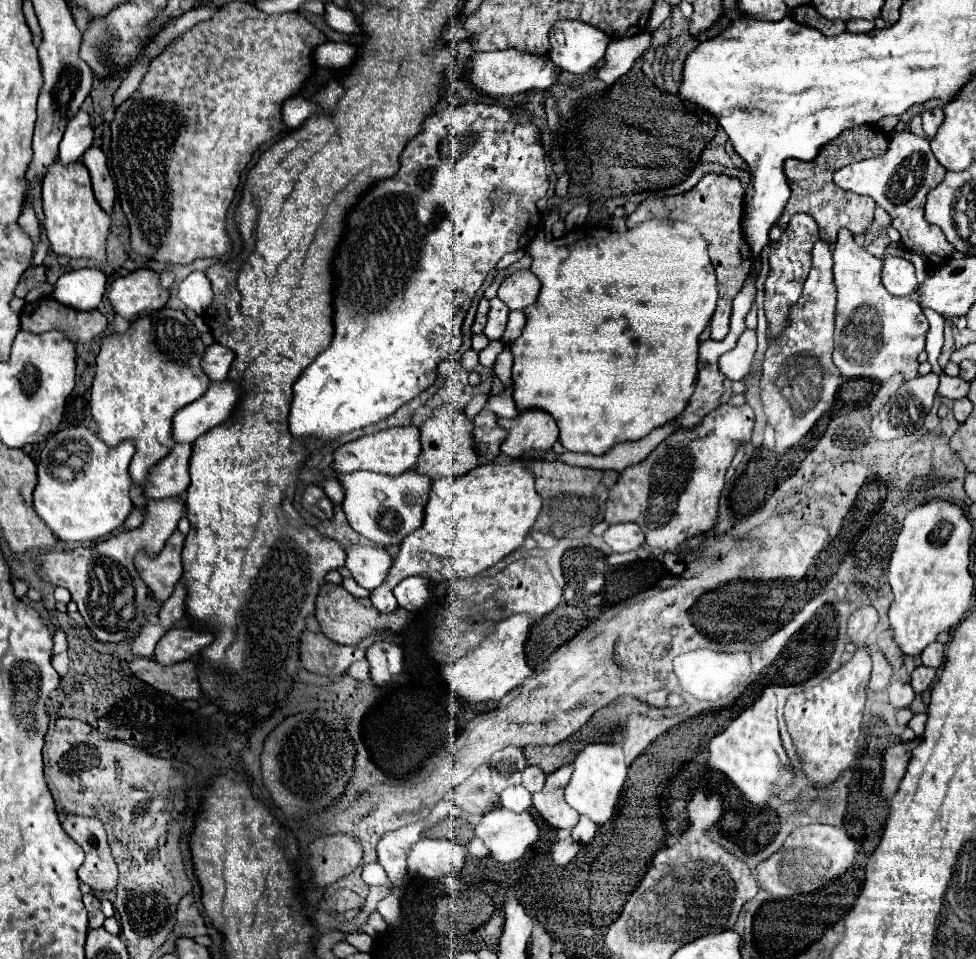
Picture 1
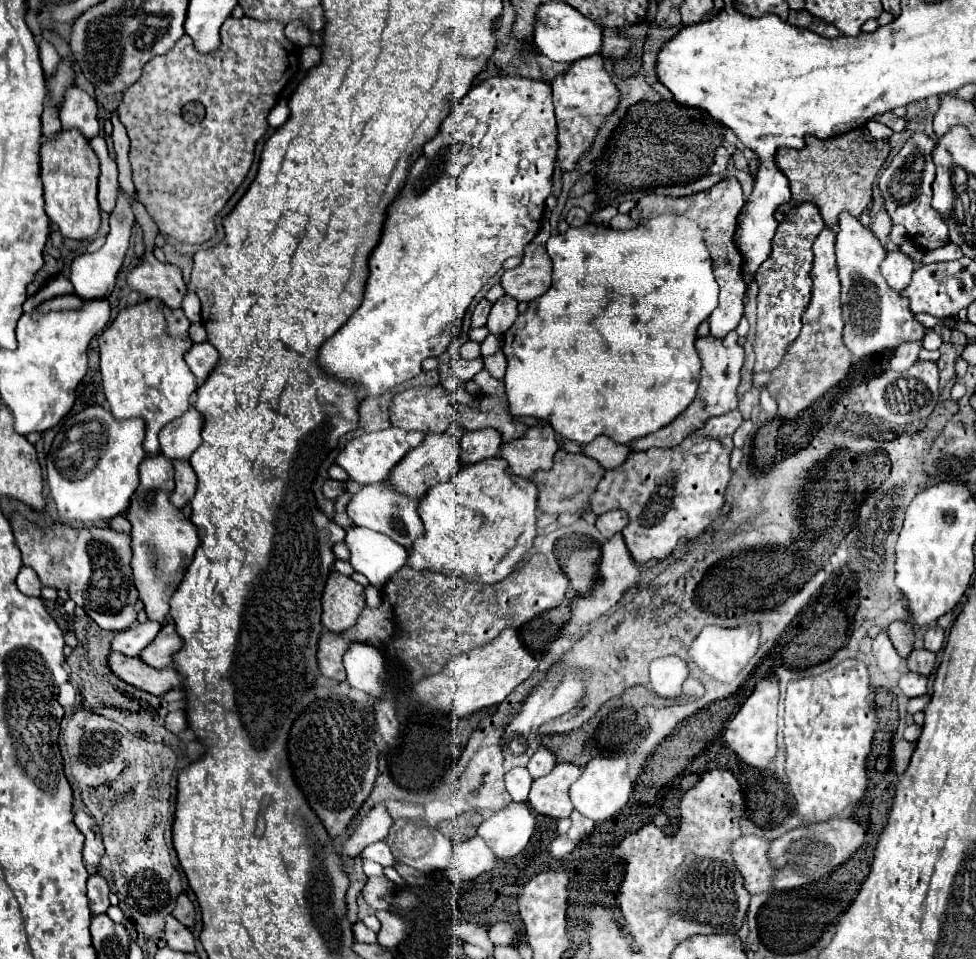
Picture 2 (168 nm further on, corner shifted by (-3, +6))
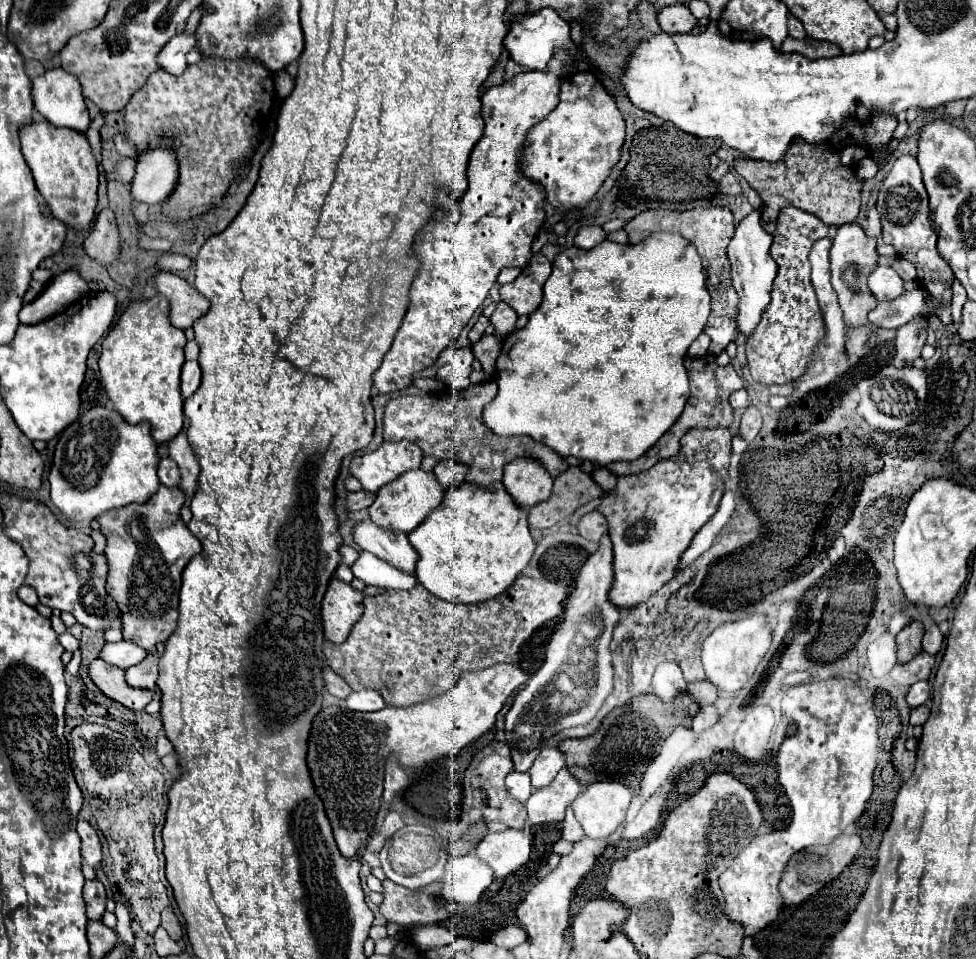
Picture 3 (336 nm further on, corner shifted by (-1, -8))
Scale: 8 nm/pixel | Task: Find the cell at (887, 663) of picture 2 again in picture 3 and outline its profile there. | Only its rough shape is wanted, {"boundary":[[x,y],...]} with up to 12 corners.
{"boundary":[[882,634],[866,652],[870,670],[882,678],[896,664],[896,642]]}

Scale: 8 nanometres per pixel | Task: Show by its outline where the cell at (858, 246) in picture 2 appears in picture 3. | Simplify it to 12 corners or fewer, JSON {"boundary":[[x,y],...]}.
{"boundary":[[842,224],[832,240],[832,286],[846,326],[870,326],[876,238]]}

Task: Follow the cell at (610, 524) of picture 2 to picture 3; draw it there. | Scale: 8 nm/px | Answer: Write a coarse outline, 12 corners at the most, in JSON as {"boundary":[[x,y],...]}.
{"boundary":[[594,510],[578,520],[578,532],[598,542],[608,534],[606,518]]}

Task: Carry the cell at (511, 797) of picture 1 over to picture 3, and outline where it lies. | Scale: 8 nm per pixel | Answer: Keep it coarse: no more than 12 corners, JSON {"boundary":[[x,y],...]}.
{"boundary":[[512,770],[506,788],[516,800],[532,794],[530,772]]}

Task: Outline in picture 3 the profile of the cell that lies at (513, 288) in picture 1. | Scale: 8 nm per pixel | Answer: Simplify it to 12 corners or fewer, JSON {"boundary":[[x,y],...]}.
{"boundary":[[534,254],[520,276],[500,288],[516,314],[532,314],[552,264]]}

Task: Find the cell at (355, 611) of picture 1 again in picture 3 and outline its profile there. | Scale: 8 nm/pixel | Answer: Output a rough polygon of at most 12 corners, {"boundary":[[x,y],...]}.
{"boundary":[[332,576],[322,600],[326,640],[340,644],[364,612],[364,592]]}

